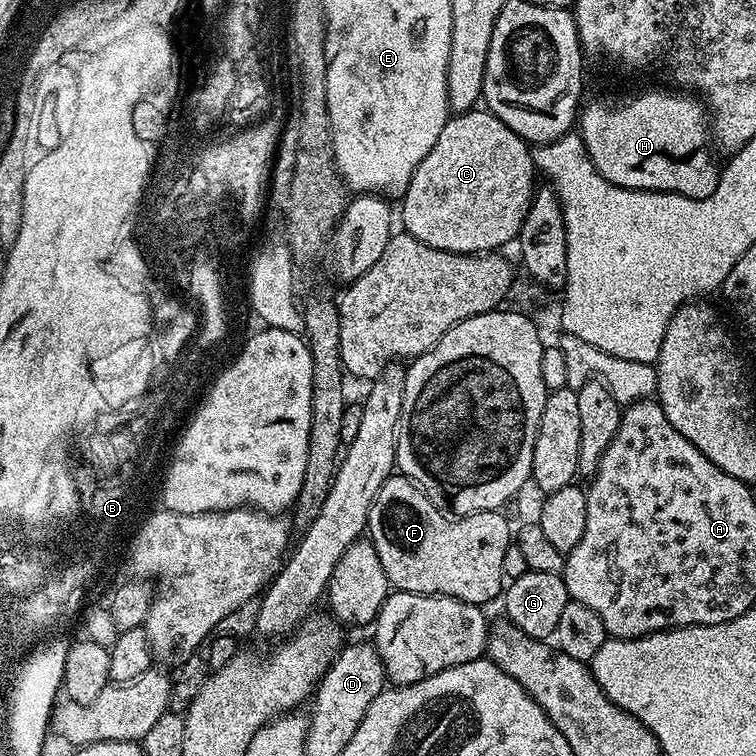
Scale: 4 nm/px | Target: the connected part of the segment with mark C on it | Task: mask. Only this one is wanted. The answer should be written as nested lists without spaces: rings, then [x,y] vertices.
[[[473,110],[449,115],[446,126],[442,126],[442,134],[438,134],[438,142],[434,142],[434,146],[430,146],[430,154],[426,154],[426,158],[422,158],[422,162],[418,162],[418,166],[408,183],[408,188],[404,191],[402,197],[404,205],[398,208],[399,219],[400,216],[404,219],[403,231],[414,238],[418,238],[418,242],[422,242],[426,246],[447,252],[488,254],[493,250],[503,249],[500,248],[503,244],[512,244],[520,235],[520,227],[527,216],[527,211],[530,210],[533,193],[538,188],[536,176],[538,177],[538,169],[532,160],[532,148],[528,141],[523,140],[514,130],[510,130],[510,126],[503,124],[494,113],[487,110]]]

